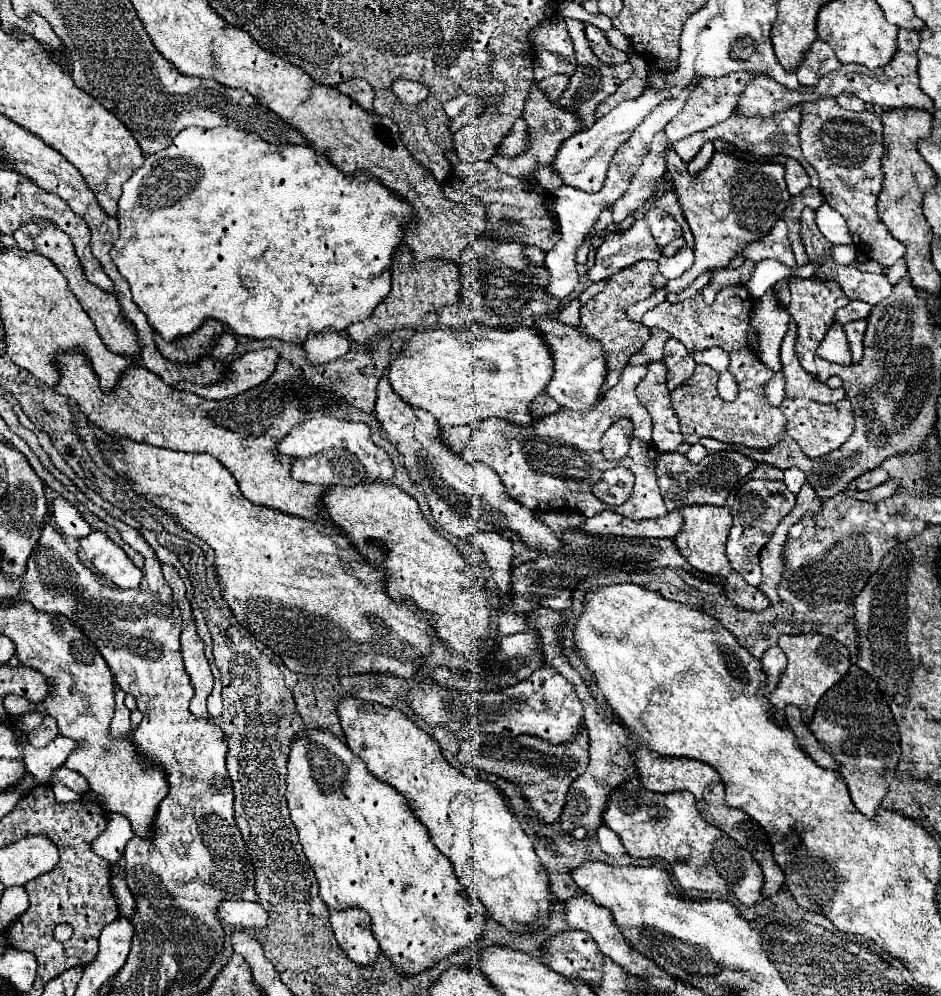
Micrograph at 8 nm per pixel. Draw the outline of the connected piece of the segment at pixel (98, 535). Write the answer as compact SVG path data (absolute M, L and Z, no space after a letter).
M93 530L87 538L79 540L81 548L85 550L87 558L93 562L93 566L105 574L115 586L119 588L135 588L143 576L143 572L129 560L129 556L113 544L105 532Z

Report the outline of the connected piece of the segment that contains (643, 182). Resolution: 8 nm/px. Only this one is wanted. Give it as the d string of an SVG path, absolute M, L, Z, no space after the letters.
M665 132L657 134L657 138L653 138L649 154L647 154L645 162L639 166L637 174L633 176L629 190L613 204L613 222L615 224L623 222L631 212L635 212L639 208L641 202L645 202L653 194L653 188L665 174L663 152L665 152L667 144L669 144L669 138L665 136Z

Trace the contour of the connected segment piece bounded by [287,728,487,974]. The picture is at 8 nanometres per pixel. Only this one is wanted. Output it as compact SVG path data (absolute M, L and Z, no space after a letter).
M313 728L293 738L287 760L287 806L299 832L303 852L319 882L321 900L335 910L357 906L369 912L373 936L385 956L399 966L399 972L423 972L483 934L487 918L483 904L467 896L465 888L459 886L449 858L435 848L427 828L415 818L405 796L377 780L365 762L355 756L345 742L333 736L331 730Z

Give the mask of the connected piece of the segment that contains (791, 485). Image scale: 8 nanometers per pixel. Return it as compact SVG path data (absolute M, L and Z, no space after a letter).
M787 468L787 470L785 470L785 476L783 476L783 482L787 484L787 488L789 488L793 494L797 494L799 488L803 486L803 482L805 482L805 474L799 472L797 468Z

